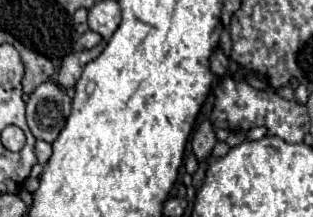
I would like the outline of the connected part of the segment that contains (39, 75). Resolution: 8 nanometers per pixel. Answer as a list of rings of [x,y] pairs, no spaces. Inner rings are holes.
[[[18,46],[18,52],[26,54],[26,74],[22,80],[22,88],[26,94],[30,94],[38,84],[46,82],[54,74],[54,66],[46,56],[42,56],[30,48]]]

